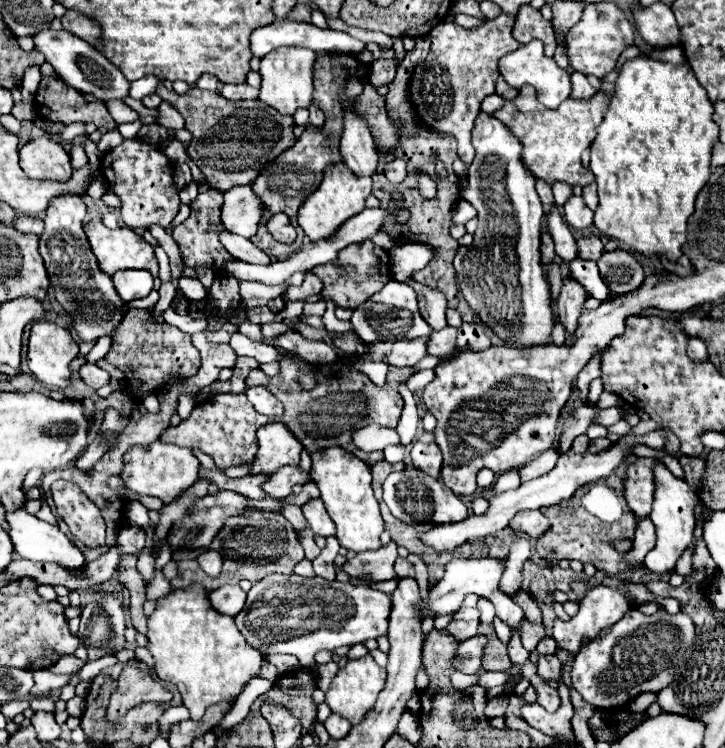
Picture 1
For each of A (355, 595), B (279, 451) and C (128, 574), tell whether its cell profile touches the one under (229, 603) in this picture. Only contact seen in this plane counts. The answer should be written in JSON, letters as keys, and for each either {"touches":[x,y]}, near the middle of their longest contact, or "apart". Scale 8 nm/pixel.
{"A":{"touches":[244,605]},"B":"apart","C":"apart"}

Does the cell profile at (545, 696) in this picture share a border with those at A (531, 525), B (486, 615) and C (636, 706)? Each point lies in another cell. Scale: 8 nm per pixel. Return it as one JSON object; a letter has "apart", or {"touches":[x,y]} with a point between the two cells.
{"A":"apart","B":"apart","C":"apart"}

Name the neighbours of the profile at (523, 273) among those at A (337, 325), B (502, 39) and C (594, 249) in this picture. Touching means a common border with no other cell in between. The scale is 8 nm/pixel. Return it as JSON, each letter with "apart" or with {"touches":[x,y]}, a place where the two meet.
{"A":"apart","B":{"touches":[471,140]},"C":"apart"}

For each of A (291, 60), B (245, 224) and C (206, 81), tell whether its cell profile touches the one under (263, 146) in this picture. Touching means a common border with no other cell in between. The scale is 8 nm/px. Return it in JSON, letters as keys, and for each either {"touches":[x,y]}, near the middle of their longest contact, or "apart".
{"A":{"touches":[274,108]},"B":{"touches":[236,185]},"C":{"touches":[205,89]}}

